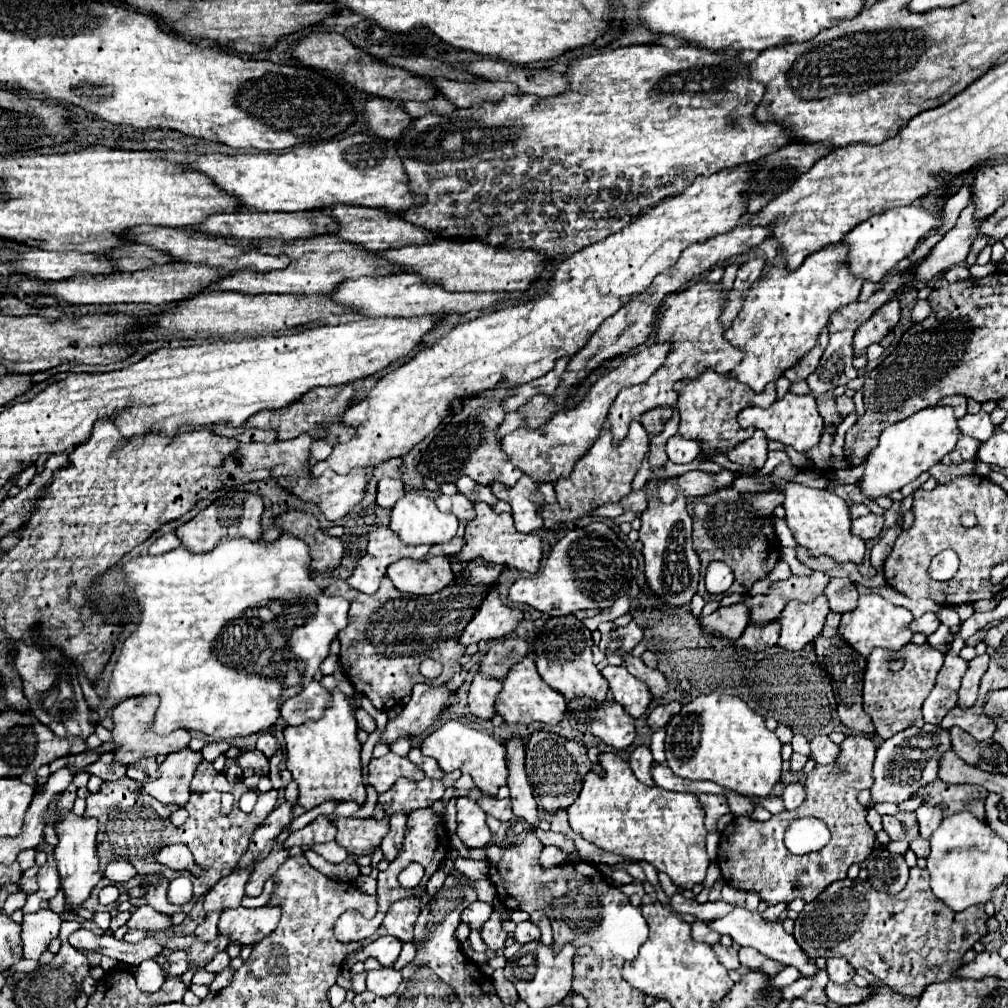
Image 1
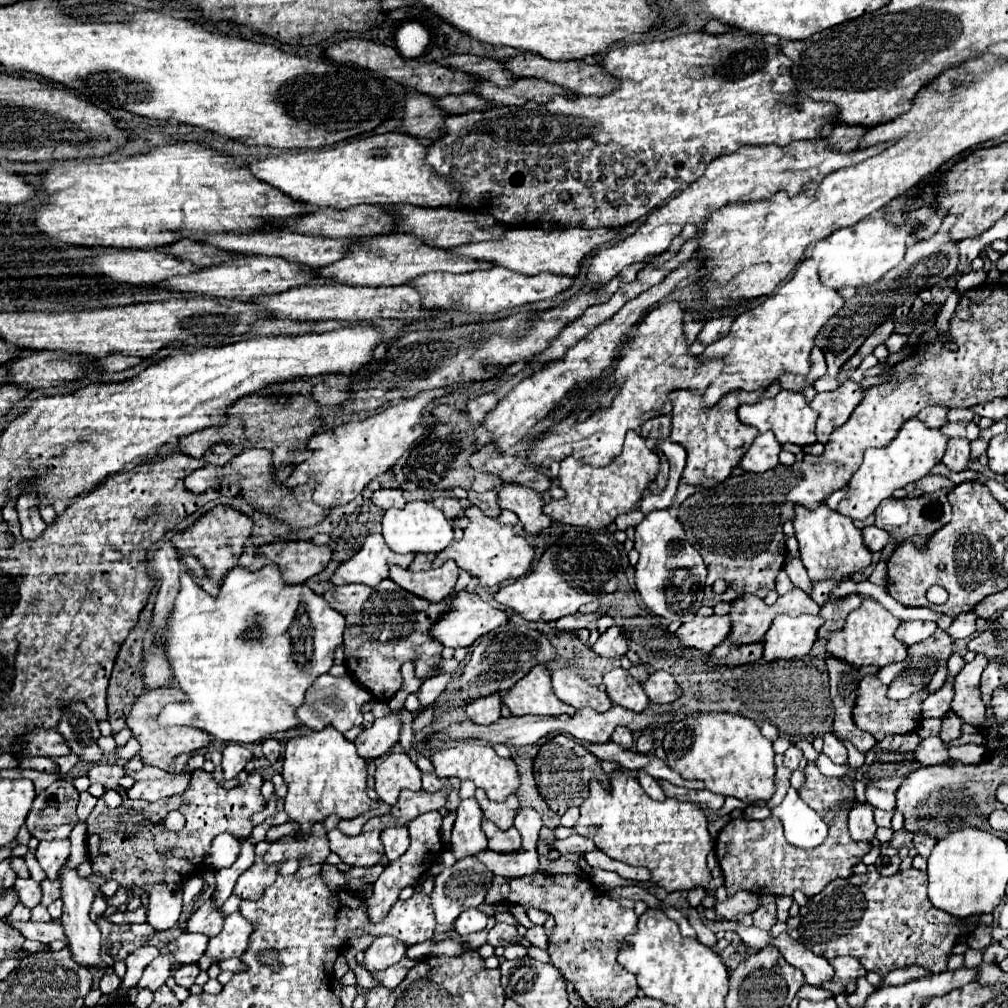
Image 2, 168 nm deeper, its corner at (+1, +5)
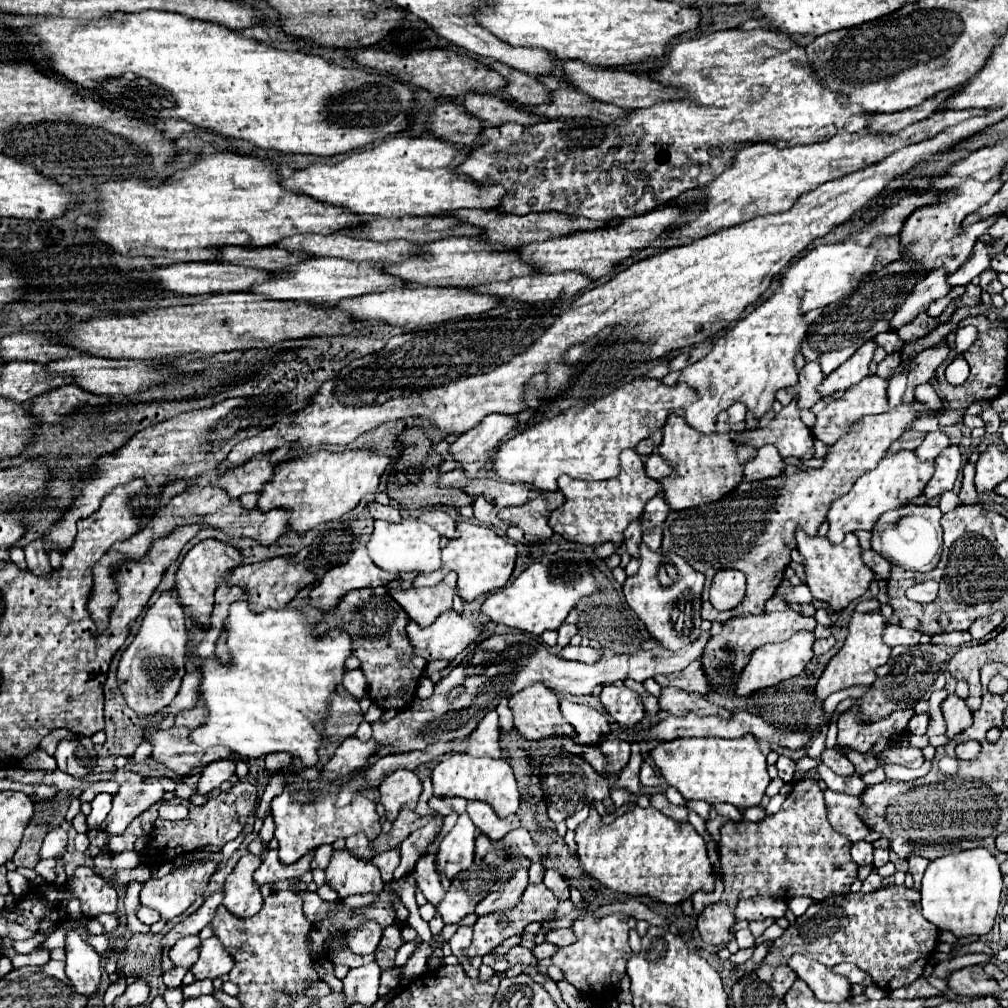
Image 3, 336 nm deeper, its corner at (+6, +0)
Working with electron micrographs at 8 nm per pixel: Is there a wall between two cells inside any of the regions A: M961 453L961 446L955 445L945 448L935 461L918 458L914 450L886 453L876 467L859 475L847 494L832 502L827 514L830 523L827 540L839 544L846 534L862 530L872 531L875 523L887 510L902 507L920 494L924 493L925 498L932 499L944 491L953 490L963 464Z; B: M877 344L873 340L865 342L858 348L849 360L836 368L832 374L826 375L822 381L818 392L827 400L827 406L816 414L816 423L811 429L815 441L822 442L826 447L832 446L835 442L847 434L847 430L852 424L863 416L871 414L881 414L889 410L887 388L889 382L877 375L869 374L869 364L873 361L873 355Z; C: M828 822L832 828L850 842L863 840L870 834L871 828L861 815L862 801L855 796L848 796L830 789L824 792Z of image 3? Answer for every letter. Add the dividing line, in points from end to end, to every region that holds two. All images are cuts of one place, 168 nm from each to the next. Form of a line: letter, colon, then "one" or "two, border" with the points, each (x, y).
A: two, border (935, 461), (933, 473), (923, 487), (923, 492)
B: two, border (869, 374), (857, 384), (827, 398)
C: one

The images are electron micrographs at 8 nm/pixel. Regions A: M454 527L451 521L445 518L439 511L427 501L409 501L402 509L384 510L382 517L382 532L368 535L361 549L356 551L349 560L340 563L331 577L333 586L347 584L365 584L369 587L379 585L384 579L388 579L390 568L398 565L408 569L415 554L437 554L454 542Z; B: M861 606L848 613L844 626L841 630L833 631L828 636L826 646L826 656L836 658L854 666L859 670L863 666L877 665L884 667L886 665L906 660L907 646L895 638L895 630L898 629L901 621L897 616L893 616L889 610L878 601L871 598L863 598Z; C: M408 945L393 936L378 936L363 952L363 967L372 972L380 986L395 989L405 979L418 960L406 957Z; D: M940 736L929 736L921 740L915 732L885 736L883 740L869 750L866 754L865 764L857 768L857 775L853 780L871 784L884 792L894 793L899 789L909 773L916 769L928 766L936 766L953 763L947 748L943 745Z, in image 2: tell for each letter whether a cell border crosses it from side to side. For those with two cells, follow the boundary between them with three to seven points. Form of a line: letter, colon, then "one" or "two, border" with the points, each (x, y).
A: two, border (381, 532), (385, 543), (392, 550), (401, 554), (406, 552), (414, 554)
B: one
C: two, border (404, 956), (387, 968), (372, 972)
D: two, border (922, 740), (913, 750), (913, 758), (922, 765)

